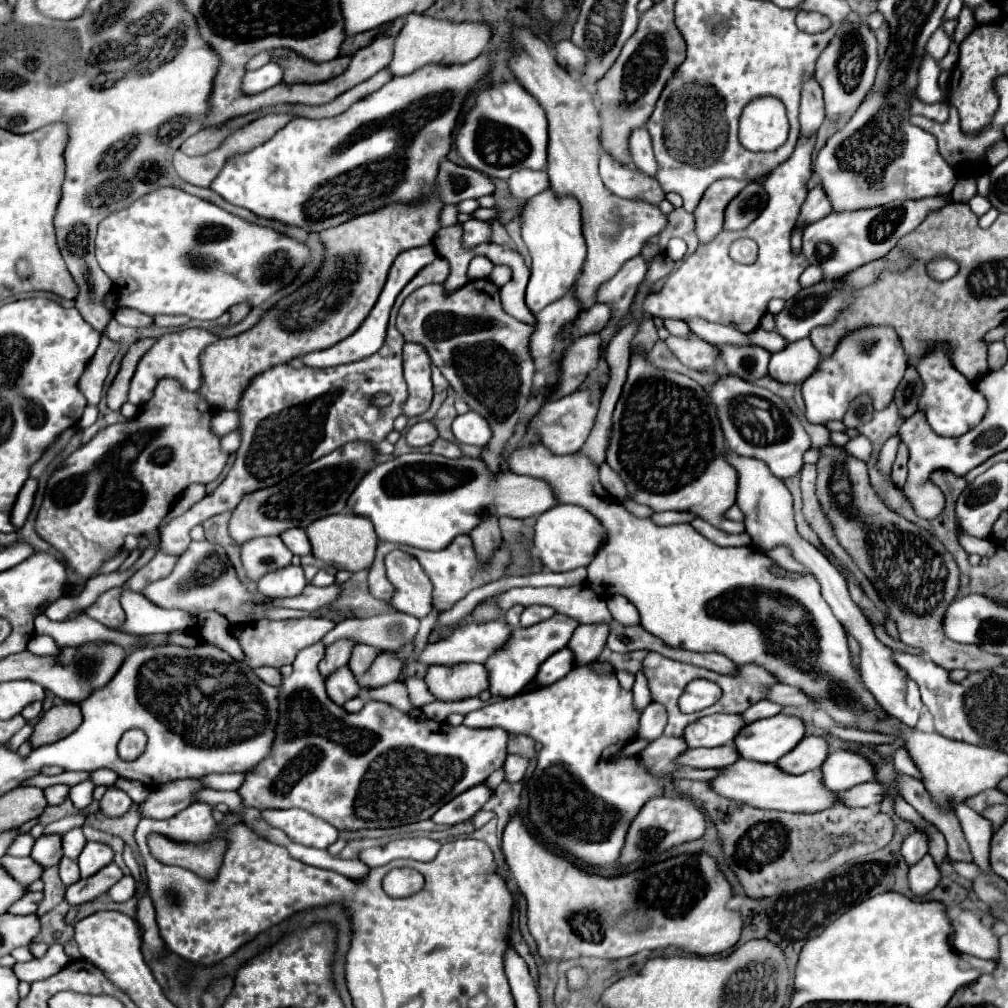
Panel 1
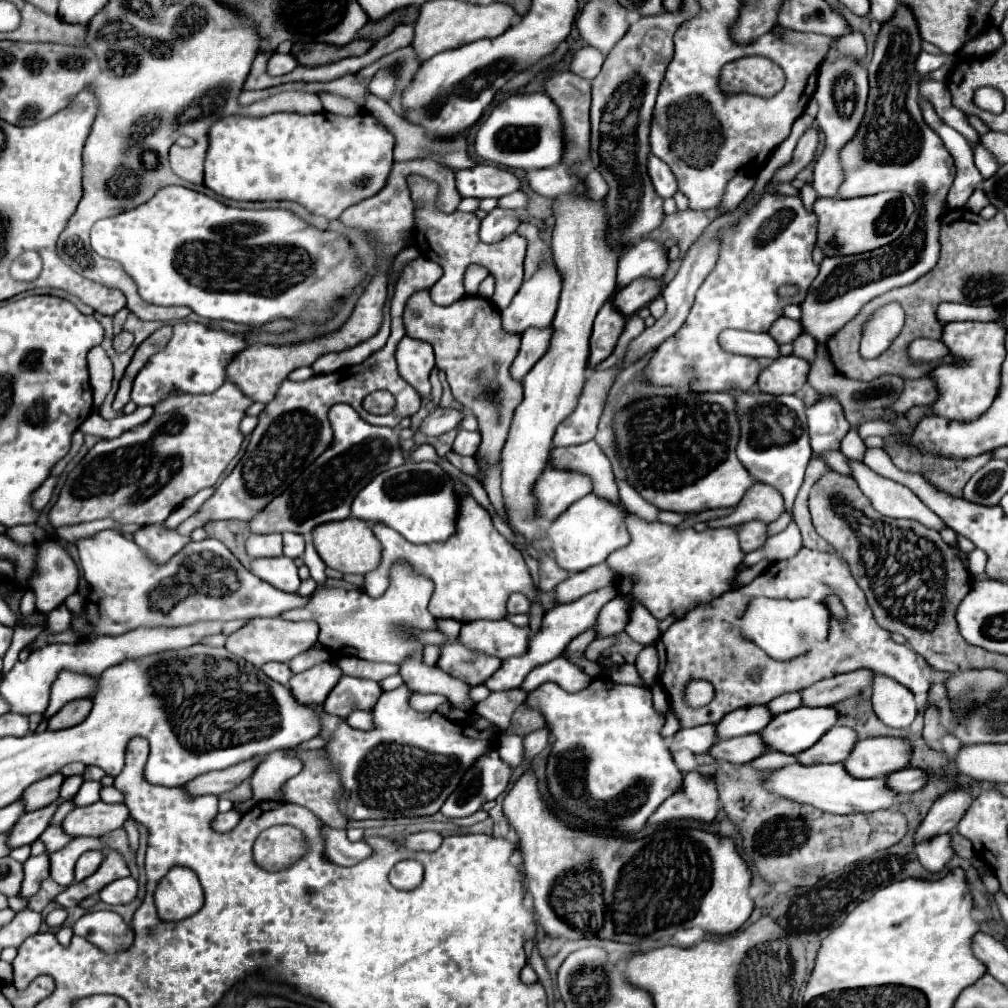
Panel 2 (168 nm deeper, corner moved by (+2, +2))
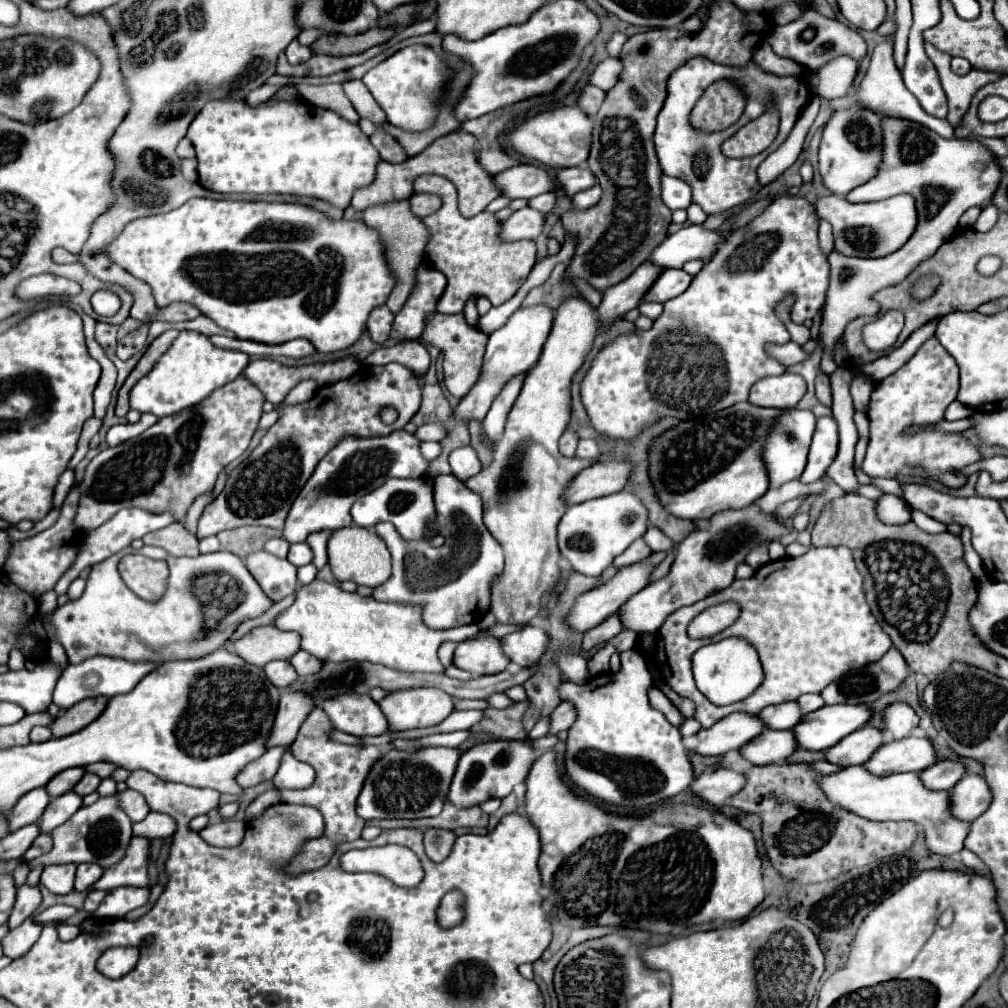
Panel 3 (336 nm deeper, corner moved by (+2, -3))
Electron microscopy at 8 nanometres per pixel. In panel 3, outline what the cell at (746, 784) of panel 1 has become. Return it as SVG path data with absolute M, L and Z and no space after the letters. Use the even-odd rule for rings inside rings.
M854 765L842 769L840 773L822 777L820 787L830 801L872 821L892 821L894 815L912 817L912 821L918 821L924 827L926 843L932 853L950 857L960 853L964 847L964 839L968 835L970 823L956 819L950 813L948 791L926 789L920 779L920 773L896 773L896 775L880 777L866 771L862 765Z

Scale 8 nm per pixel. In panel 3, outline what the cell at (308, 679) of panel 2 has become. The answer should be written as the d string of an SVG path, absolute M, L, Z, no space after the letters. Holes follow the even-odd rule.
M282 691L280 695L280 705L274 717L274 727L266 739L266 747L274 745L290 745L296 735L300 725L304 723L306 715L314 709L314 703L310 695L300 695L300 691Z

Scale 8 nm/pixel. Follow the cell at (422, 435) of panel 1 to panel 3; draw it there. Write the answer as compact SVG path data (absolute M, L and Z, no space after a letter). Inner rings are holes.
M544 305L540 307L528 307L528 309L518 309L502 329L494 331L488 339L488 345L486 345L486 353L484 353L484 363L482 363L482 373L480 373L480 379L478 383L470 389L470 393L460 401L460 405L456 407L456 417L458 419L478 419L482 421L492 405L492 401L498 397L498 393L502 391L502 387L506 387L506 383L510 379L514 379L516 375L522 375L522 373L528 373L540 353L542 353L542 347L546 343L546 337L550 333L550 327L552 327L552 311Z

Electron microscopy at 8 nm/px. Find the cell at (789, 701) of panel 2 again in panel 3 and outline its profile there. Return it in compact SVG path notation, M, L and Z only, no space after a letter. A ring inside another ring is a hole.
M802 695L802 697L798 697L798 703L804 713L812 713L824 705L824 699L822 699L822 695Z

